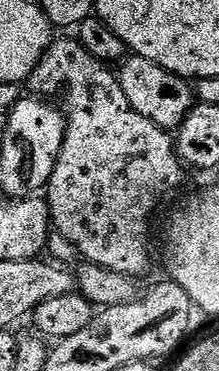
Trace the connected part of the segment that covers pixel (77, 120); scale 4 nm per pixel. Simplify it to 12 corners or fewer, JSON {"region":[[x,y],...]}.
{"region":[[54,40],[31,78],[65,138],[51,225],[124,277],[185,181],[118,74]]}

